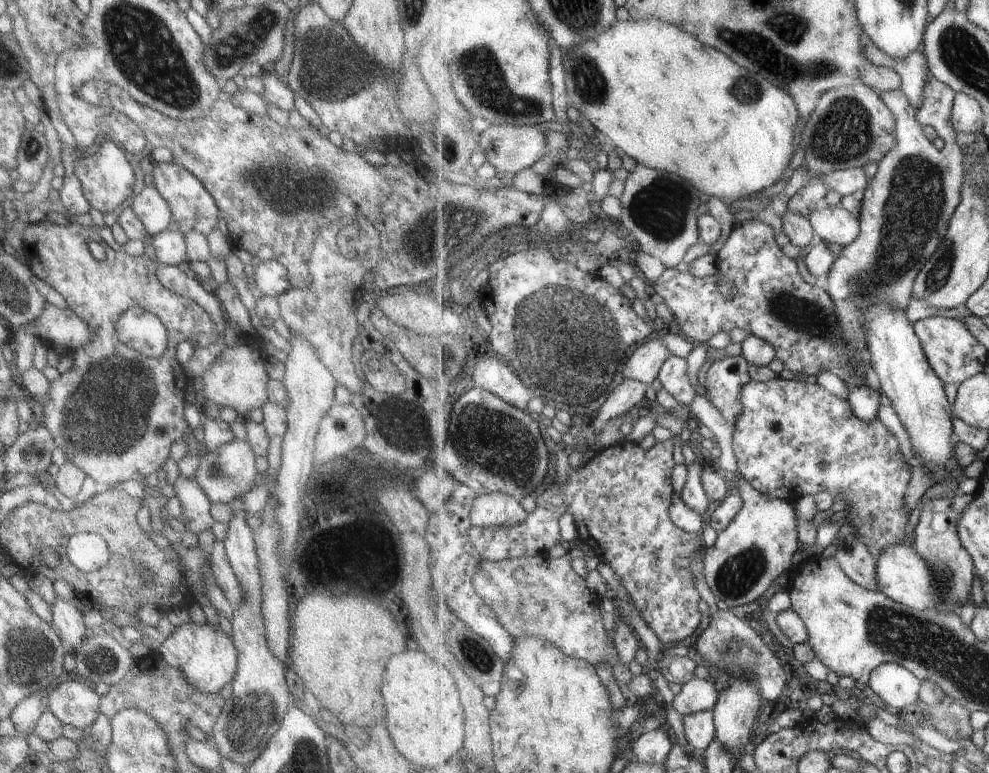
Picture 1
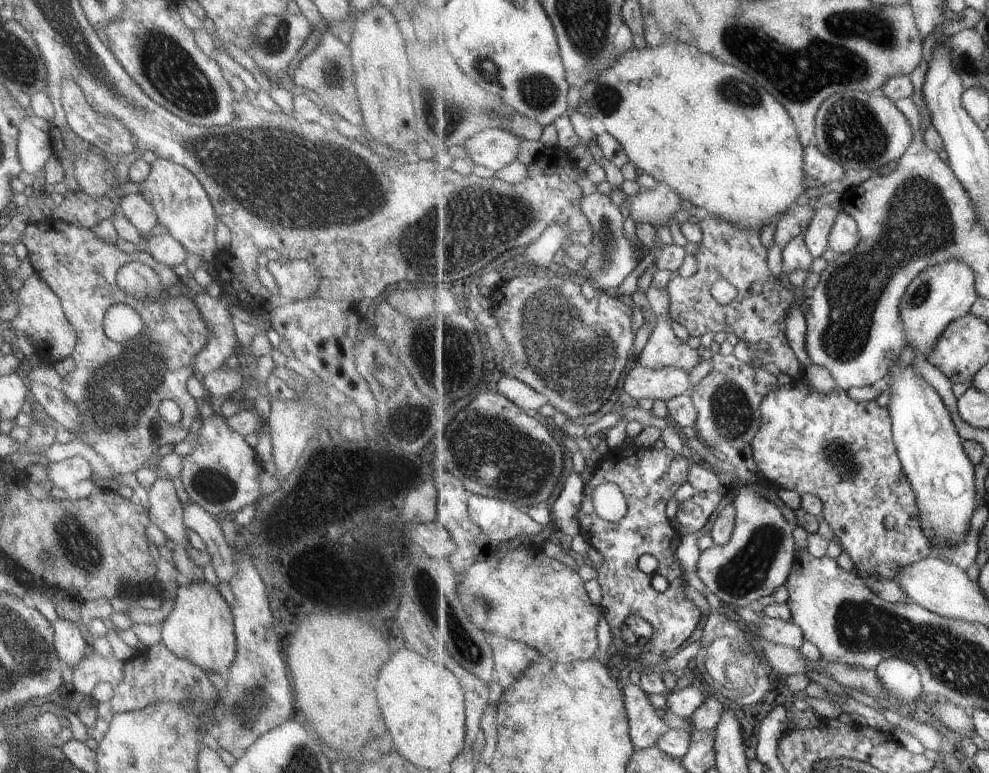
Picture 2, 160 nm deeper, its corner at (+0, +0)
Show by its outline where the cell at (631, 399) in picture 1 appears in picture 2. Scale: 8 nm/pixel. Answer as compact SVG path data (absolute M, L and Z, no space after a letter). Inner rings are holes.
M641 364L628 371L623 381L623 390L631 398L663 400L683 395L691 386L691 376L687 371L675 367L647 368Z

